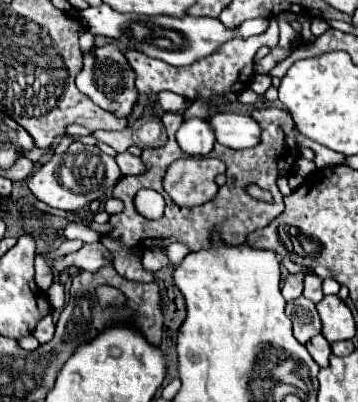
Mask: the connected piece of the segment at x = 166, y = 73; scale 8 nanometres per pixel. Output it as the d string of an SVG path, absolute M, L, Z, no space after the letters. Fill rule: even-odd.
M272 18L268 30L260 36L252 36L252 38L232 38L230 42L224 42L212 56L206 56L206 58L200 58L196 60L194 64L190 66L184 66L184 68L174 68L158 58L150 58L142 52L136 52L136 50L128 50L126 52L126 58L132 66L132 70L136 72L136 88L140 94L158 94L158 92L164 92L164 90L170 90L174 94L180 94L188 100L196 100L200 96L208 98L210 94L222 94L224 90L232 90L232 92L238 92L234 86L238 86L238 82L244 82L240 86L240 90L246 86L252 84L254 80L254 54L262 48L262 46L268 46L268 48L274 48L278 44L278 18Z

